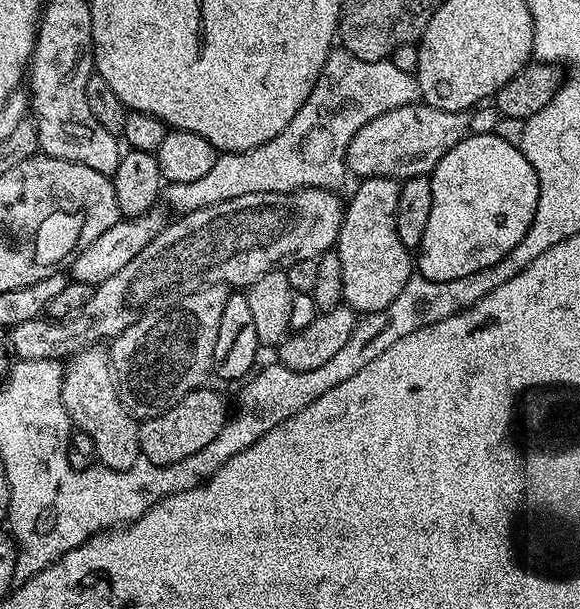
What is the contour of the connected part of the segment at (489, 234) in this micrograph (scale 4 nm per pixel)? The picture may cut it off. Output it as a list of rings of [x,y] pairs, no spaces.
[[[500,133],[469,134],[461,139],[433,170],[431,184],[431,217],[427,220],[427,232],[415,254],[415,266],[420,277],[427,280],[459,280],[471,276],[471,272],[483,272],[483,268],[497,268],[505,257],[513,254],[515,244],[523,240],[527,228],[539,204],[539,180],[535,168],[521,151],[520,145],[500,138]]]

